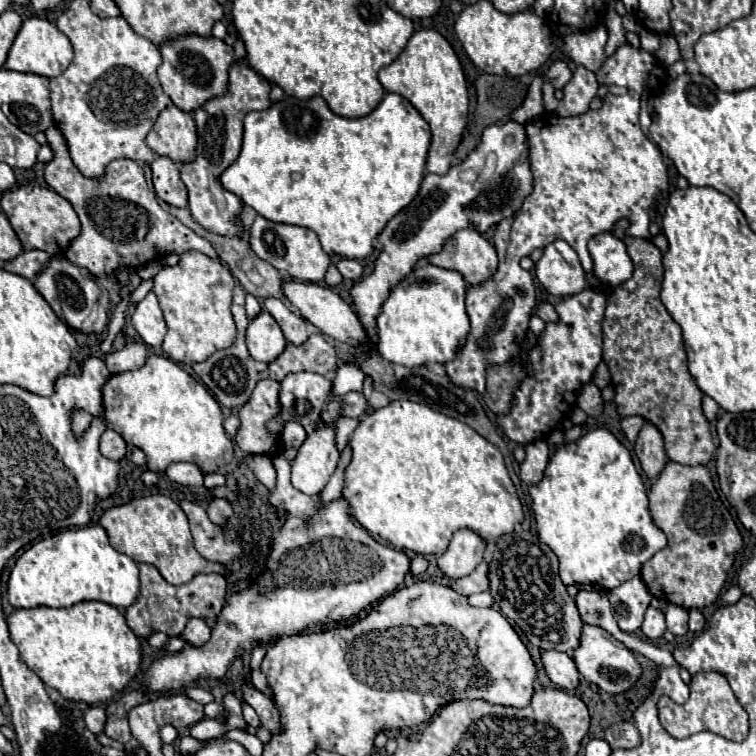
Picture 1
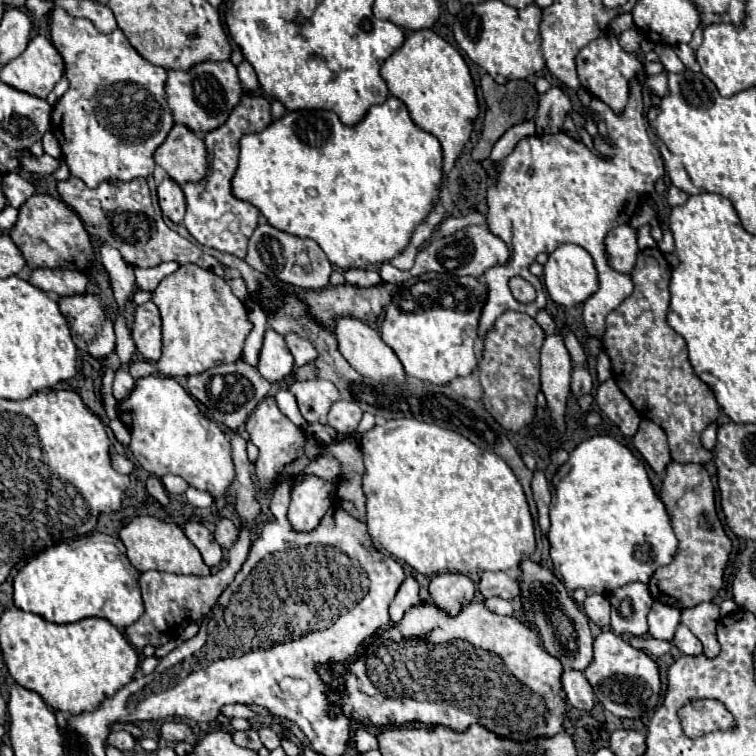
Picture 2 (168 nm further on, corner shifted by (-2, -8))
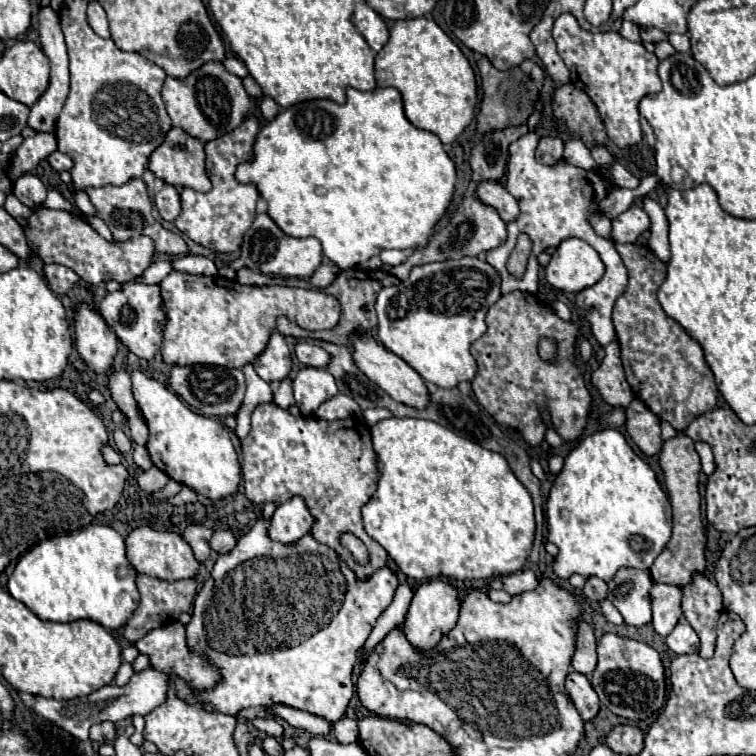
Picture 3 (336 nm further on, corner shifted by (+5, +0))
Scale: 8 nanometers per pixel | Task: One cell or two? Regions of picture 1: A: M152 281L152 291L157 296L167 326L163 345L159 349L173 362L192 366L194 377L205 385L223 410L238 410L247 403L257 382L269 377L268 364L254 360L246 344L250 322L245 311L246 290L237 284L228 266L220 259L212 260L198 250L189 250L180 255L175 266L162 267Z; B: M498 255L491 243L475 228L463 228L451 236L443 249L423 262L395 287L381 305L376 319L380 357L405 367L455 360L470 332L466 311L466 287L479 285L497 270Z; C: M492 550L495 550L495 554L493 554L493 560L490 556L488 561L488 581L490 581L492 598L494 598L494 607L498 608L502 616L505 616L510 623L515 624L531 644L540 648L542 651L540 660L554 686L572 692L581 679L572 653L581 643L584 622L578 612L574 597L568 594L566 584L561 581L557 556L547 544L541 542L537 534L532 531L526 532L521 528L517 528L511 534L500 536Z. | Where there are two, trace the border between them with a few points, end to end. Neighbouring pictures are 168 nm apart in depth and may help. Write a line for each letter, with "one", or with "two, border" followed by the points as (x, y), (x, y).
A: two, border (236, 283), (232, 289), (230, 306), (236, 330), (232, 344), (215, 351), (192, 367)
B: two, border (423, 261), (458, 271), (467, 285)
C: two, border (542, 651), (554, 649), (571, 655)

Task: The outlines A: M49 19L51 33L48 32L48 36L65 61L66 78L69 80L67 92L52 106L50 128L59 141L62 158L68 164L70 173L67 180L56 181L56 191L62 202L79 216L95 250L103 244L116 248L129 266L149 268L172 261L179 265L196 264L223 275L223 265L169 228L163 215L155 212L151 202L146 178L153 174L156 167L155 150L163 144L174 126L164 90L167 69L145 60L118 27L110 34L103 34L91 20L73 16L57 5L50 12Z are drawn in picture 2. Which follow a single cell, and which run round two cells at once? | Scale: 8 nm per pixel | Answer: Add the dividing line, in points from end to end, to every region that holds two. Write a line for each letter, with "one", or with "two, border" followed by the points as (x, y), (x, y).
A: two, border (69, 175), (79, 177), (90, 187), (105, 179), (127, 180), (140, 176), (145, 178)

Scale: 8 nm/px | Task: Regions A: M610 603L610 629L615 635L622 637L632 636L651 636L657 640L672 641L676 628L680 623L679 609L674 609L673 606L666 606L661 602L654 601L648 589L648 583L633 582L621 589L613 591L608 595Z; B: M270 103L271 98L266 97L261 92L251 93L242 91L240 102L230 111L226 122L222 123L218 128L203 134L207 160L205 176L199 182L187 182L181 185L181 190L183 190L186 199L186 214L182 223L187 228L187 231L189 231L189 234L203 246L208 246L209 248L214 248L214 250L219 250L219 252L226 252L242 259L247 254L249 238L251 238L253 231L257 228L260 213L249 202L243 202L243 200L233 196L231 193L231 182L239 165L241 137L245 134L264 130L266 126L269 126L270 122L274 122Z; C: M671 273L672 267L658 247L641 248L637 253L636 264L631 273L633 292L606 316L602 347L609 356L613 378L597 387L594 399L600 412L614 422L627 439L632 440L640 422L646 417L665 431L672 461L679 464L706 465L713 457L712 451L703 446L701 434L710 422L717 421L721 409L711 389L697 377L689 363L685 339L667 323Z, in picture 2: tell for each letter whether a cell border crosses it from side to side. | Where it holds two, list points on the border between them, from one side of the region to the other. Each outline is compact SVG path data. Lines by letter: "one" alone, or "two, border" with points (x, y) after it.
A: two, border (654, 601), (647, 613), (648, 634)
B: one
C: two, border (611, 379), (627, 398), (642, 418)

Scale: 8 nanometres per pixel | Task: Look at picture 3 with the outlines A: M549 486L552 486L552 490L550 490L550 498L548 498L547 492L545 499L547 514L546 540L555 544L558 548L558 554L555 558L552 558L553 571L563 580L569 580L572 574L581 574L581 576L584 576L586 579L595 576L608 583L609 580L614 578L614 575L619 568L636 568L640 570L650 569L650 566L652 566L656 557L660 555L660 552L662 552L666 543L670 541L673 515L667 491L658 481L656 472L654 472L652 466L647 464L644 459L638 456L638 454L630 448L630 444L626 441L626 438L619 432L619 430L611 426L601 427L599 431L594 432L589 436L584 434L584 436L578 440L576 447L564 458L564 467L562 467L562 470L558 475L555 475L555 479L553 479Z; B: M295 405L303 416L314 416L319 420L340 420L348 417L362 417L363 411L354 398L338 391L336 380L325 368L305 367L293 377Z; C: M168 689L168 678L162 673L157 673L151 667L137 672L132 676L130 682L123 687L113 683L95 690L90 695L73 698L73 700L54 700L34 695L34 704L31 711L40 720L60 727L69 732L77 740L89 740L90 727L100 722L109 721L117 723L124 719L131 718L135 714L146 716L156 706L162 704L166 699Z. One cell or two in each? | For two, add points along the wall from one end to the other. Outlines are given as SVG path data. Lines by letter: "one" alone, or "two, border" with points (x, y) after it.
A: one
B: two, border (339, 393), (326, 399), (313, 412), (313, 415)
C: one

